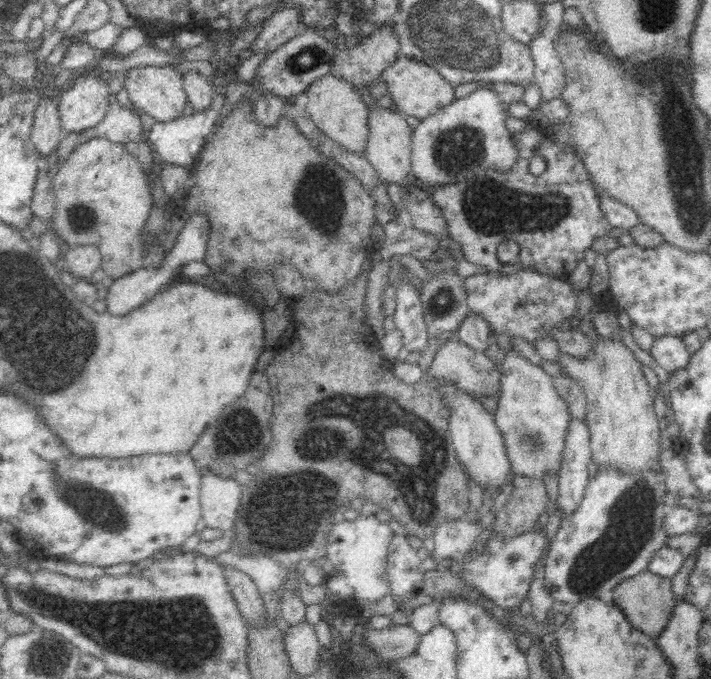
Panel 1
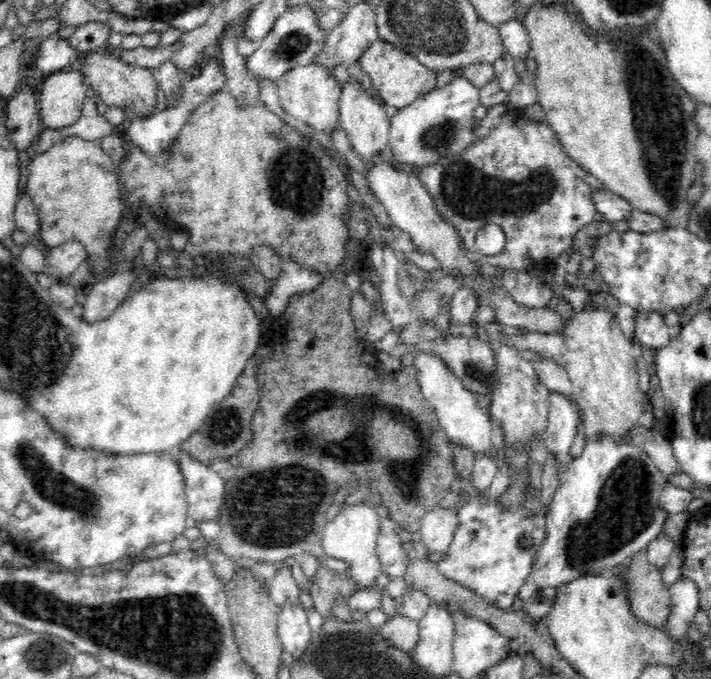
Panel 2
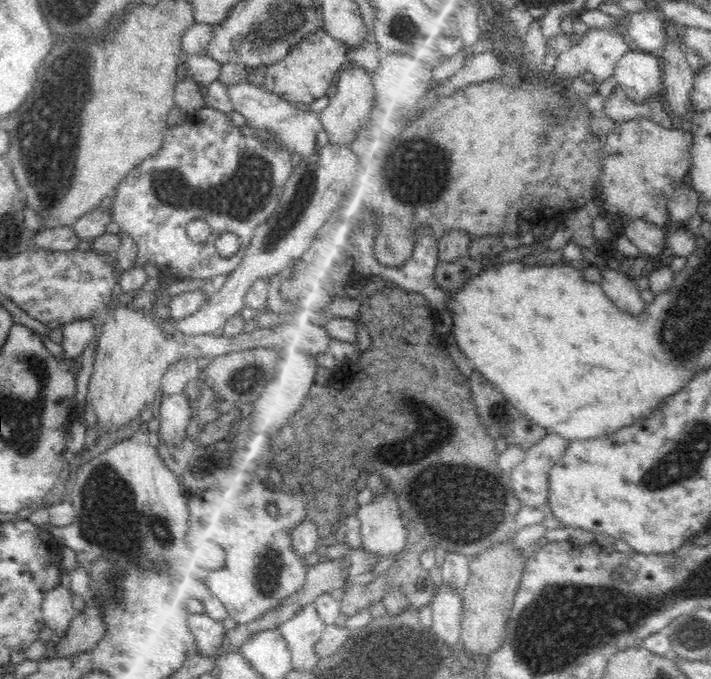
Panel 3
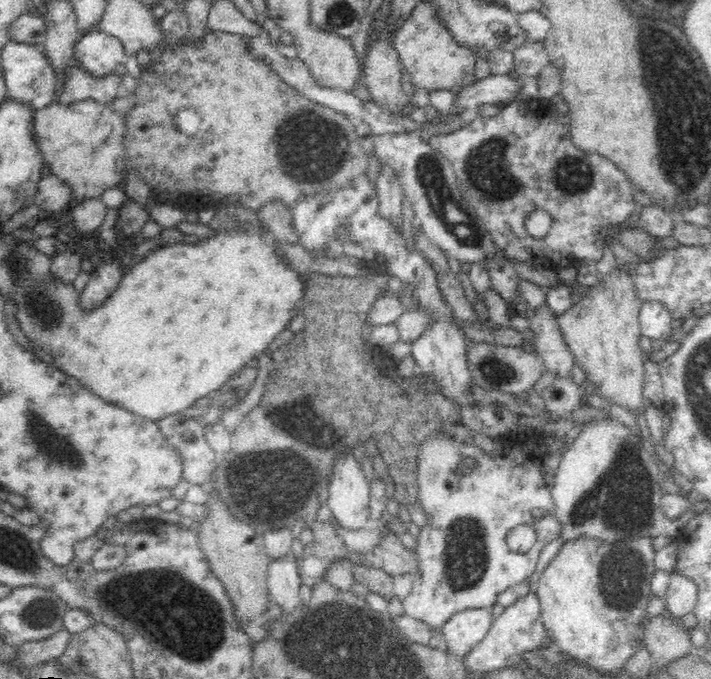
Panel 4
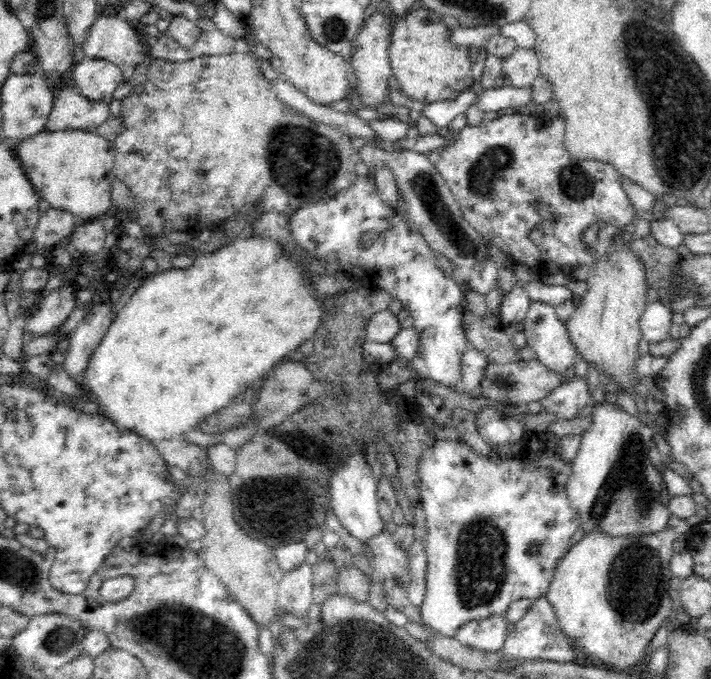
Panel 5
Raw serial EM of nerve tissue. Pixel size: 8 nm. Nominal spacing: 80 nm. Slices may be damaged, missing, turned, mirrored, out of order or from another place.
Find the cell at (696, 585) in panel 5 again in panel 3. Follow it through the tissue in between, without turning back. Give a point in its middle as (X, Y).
(57, 609)

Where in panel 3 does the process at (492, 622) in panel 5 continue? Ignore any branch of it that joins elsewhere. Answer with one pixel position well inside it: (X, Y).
(266, 652)

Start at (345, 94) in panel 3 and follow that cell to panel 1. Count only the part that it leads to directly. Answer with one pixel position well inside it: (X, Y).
(389, 149)

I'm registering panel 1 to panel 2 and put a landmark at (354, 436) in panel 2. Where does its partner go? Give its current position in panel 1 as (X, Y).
(366, 442)

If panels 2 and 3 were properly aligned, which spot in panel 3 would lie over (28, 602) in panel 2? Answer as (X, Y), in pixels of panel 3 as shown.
(710, 582)

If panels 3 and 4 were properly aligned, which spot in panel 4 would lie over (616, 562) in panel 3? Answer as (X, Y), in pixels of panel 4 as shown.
(116, 545)

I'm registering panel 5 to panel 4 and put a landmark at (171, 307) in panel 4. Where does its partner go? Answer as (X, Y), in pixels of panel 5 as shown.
(174, 333)

